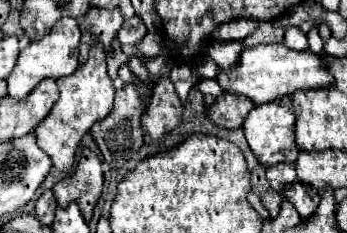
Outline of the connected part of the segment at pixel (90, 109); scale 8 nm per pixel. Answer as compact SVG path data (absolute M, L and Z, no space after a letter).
M94 46L90 50L90 56L88 56L84 66L80 66L72 76L66 76L66 78L56 80L56 82L58 82L58 88L60 88L60 98L54 104L50 116L46 116L46 120L42 120L42 124L38 124L34 134L36 134L38 146L50 156L52 166L56 170L68 174L70 168L74 166L76 150L78 150L84 134L96 122L104 120L112 112L116 90L112 86L112 78L108 76L108 70L106 70L104 48Z

